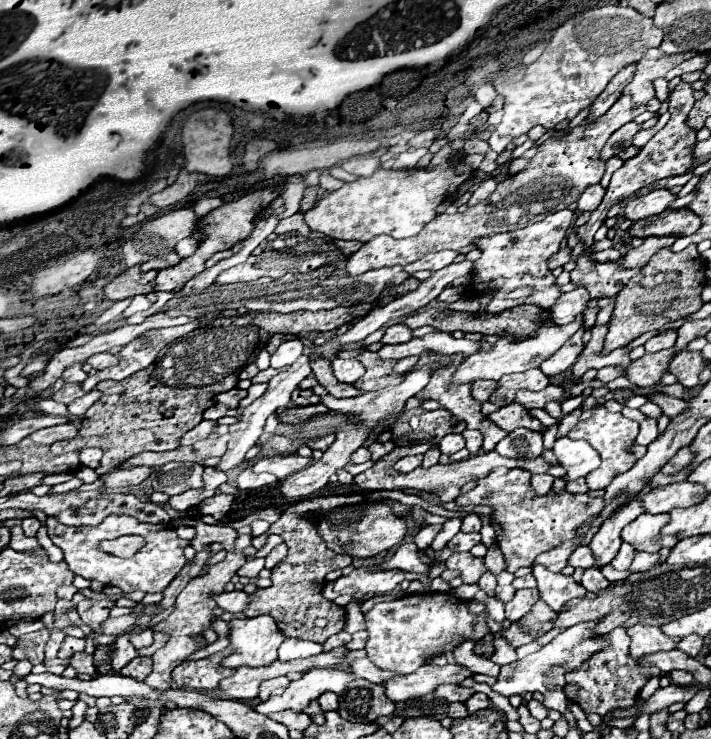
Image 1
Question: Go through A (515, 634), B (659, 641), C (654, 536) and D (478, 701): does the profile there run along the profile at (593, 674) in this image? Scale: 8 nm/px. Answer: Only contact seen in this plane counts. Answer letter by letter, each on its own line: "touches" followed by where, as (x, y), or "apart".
A: apart
B: touches (629, 646)
C: apart
D: apart

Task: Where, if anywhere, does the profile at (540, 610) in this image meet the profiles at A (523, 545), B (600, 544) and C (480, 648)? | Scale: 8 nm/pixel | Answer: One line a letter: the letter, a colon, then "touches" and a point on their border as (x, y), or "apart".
A: apart
B: apart
C: apart

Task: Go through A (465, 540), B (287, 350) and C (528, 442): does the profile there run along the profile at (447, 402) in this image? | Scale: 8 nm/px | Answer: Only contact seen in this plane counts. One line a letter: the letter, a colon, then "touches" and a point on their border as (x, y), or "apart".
A: apart
B: apart
C: touches (499, 441)

